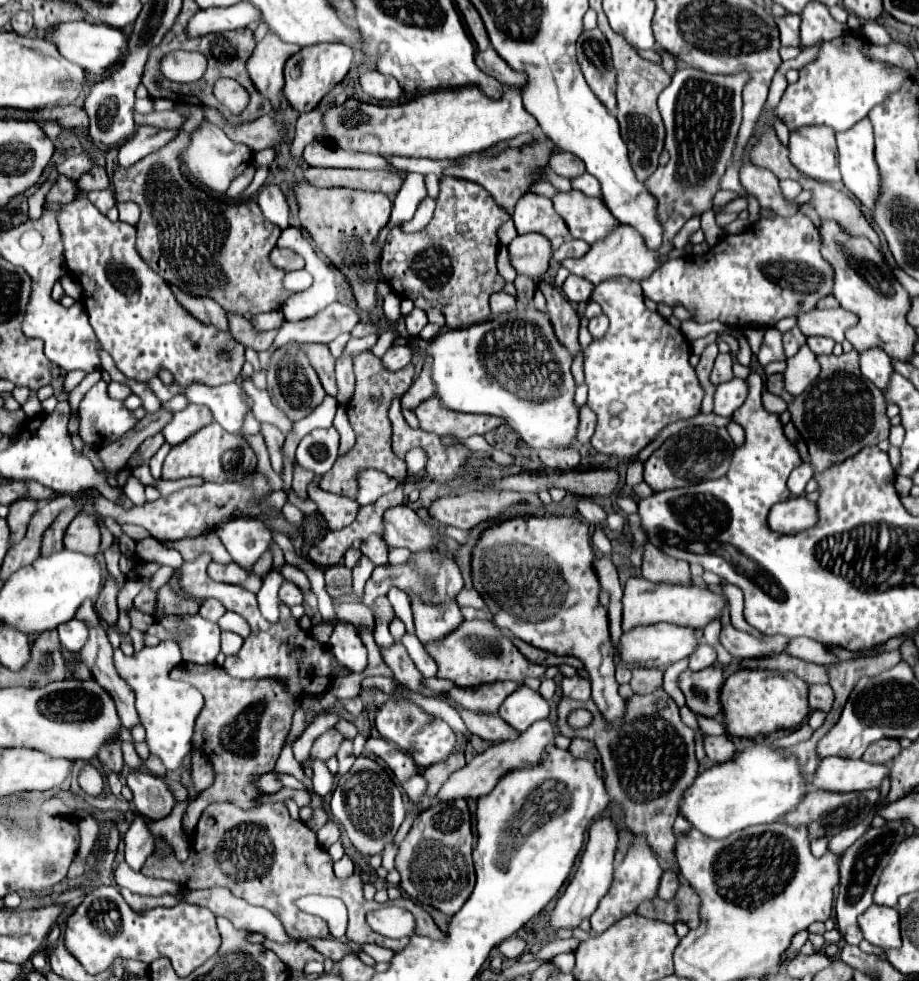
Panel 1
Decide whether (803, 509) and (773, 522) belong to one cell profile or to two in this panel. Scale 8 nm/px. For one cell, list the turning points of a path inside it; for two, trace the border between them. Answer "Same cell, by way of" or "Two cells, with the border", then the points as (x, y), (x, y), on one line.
Same cell, by way of (781, 520)

